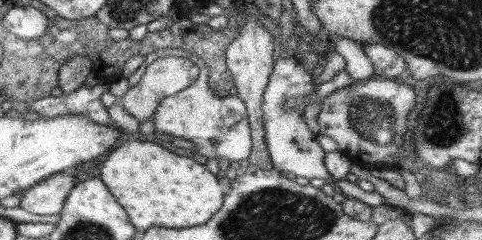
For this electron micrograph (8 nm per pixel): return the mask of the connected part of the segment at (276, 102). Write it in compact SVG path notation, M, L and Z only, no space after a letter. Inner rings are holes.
M294 56L279 57L275 60L272 74L263 92L262 101L265 141L273 169L279 172L292 172L292 174L302 176L302 178L307 178L308 180L322 178L326 183L336 182L336 186L350 198L355 198L373 207L382 204L386 205L387 202L380 193L376 191L366 192L357 184L348 181L347 178L336 180L326 168L324 149L318 144L316 135L312 133L312 130L308 129L305 123L304 112L285 107L285 102L289 98L307 96L315 90L315 77L316 75L308 72Z

